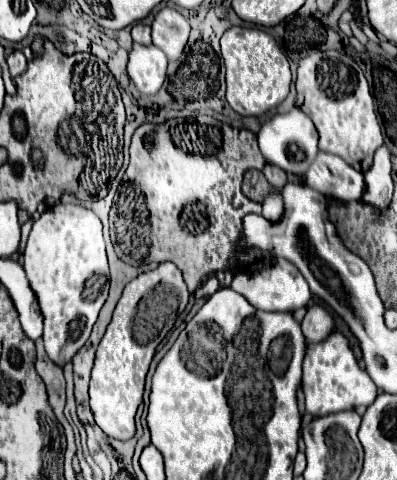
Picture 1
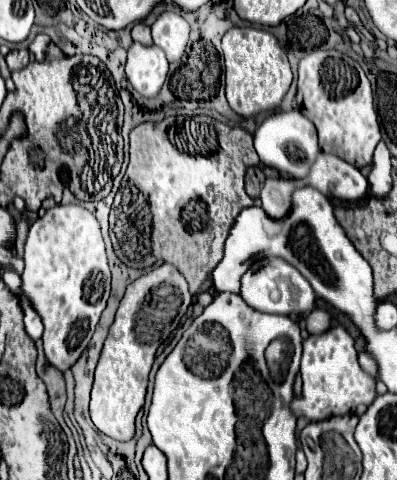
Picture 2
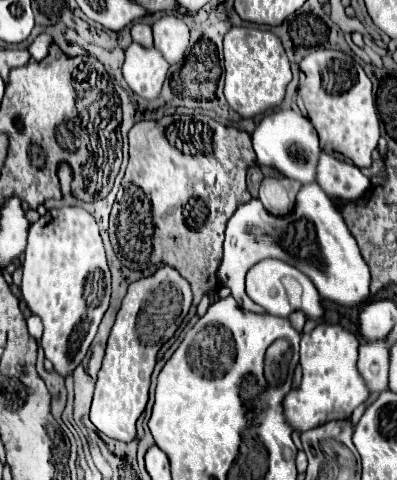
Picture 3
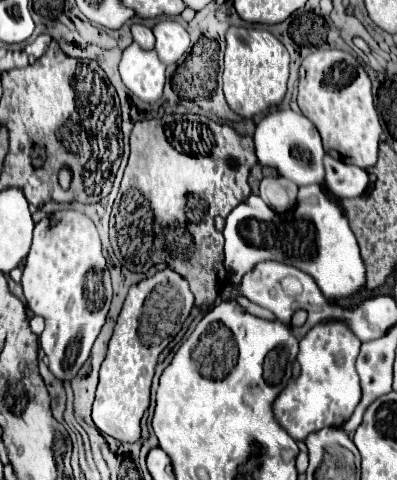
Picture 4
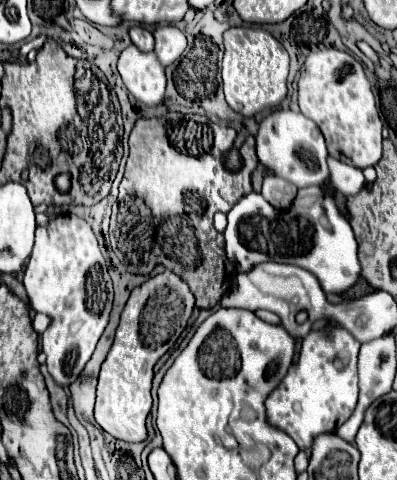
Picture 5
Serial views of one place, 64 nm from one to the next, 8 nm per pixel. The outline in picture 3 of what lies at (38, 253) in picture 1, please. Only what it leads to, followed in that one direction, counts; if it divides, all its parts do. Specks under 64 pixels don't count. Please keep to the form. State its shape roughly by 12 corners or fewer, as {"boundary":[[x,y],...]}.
{"boundary":[[78,206],[30,226],[22,296],[62,376],[108,310],[96,220]]}

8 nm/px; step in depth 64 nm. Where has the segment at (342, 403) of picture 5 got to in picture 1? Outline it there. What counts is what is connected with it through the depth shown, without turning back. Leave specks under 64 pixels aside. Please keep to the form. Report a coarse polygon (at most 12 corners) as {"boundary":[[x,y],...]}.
{"boundary":[[334,332],[308,344],[302,390],[314,418],[370,406],[376,384]]}

